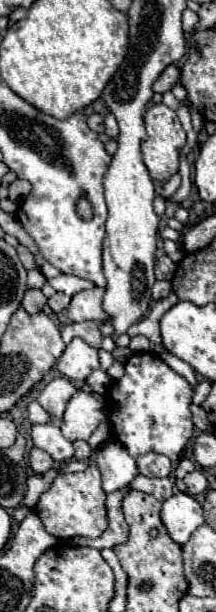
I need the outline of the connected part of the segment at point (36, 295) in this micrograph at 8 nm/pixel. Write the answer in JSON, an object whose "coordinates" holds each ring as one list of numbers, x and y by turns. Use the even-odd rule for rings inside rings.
{"coordinates":[[30,288,26,290,24,300,22,300,22,308,24,308,28,314,38,314,38,312,42,312,44,304,46,304,46,298,44,298,44,294,42,294,40,290,30,290]]}

